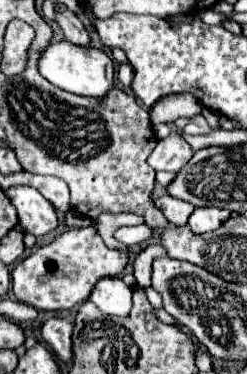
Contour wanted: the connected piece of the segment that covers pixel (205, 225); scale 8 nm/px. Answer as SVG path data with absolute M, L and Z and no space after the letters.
M195 208L195 212L189 216L189 226L195 234L203 234L203 230L211 232L219 228L229 218L229 214L231 212L223 208Z

